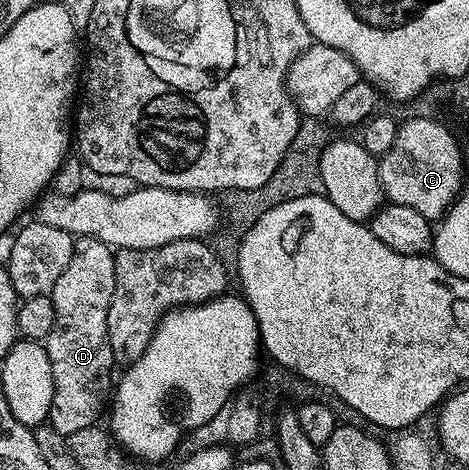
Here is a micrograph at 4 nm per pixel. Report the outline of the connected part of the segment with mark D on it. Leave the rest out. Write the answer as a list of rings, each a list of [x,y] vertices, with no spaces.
[[[92,236],[76,239],[75,249],[69,258],[69,266],[61,270],[61,278],[49,294],[53,302],[55,317],[53,330],[47,335],[45,347],[49,354],[49,366],[53,370],[53,406],[49,417],[49,426],[67,437],[86,427],[100,423],[99,415],[104,415],[109,404],[109,393],[113,388],[111,368],[116,367],[115,355],[109,346],[109,302],[113,302],[115,293],[115,252],[105,242]]]

